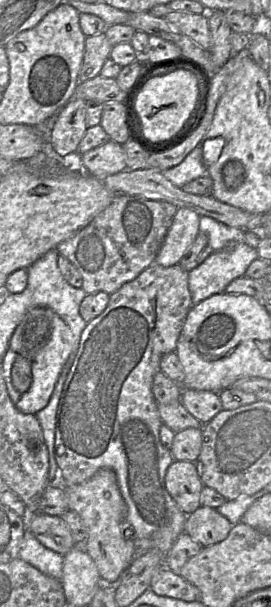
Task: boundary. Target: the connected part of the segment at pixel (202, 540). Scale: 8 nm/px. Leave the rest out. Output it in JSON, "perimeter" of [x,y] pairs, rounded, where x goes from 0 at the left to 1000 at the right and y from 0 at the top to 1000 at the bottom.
{"perimeter":[[[742,832],[712,845],[690,848],[679,876],[742,901],[768,901],[823,891],[856,867],[845,857],[793,837]]]}

